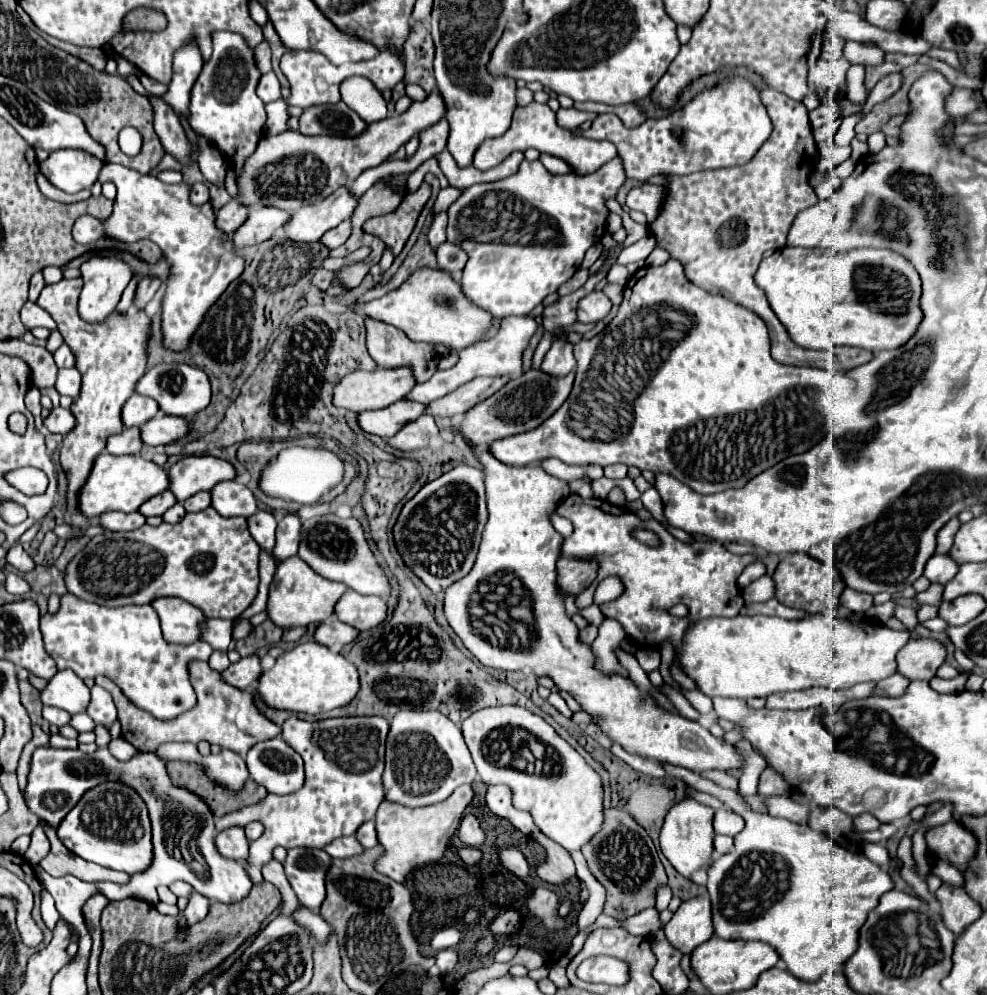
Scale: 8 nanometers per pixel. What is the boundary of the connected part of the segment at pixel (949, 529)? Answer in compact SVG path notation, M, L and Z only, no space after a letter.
M950 520L948 526L944 526L938 534L938 546L936 546L936 554L948 554L948 550L952 548L952 542L954 542L954 534L958 532L960 524L958 520Z

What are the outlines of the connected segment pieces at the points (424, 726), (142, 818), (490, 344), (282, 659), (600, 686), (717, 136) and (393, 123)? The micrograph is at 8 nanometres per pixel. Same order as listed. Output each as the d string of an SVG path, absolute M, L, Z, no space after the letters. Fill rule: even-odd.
M398 710L386 738L384 790L390 802L402 806L430 806L446 800L458 786L476 780L476 768L460 728L436 710Z
M102 782L92 790L84 792L78 806L74 806L58 826L58 838L76 856L96 862L100 866L136 874L148 868L152 862L152 842L150 842L150 820L146 804L122 782Z
M508 316L508 318L504 318L498 334L492 340L476 342L476 344L464 348L460 352L460 360L458 360L458 364L454 368L436 372L428 382L416 384L406 398L414 400L414 402L430 404L432 400L442 398L442 396L454 392L458 386L466 384L468 380L472 380L476 376L490 376L490 378L508 376L508 380L518 378L522 374L522 360L520 360L522 358L522 350L526 348L526 344L532 338L534 330L536 330L536 322L534 322L532 316Z
M316 642L298 644L290 652L276 658L276 666L258 678L260 700L274 710L290 710L304 714L320 714L348 704L358 692L358 672L340 654L330 652Z
M482 450L480 452L480 462L484 464L484 474L486 474L486 502L488 502L488 524L484 528L482 534L482 544L478 550L478 558L476 564L472 568L472 572L464 578L458 580L456 584L452 584L446 590L446 598L444 598L444 614L448 624L452 626L452 630L460 636L460 640L464 642L464 646L480 660L480 664L496 668L496 670L534 670L536 676L552 676L556 686L560 690L570 692L580 704L582 708L600 718L600 728L618 744L622 744L628 752L632 754L640 754L646 756L650 760L656 762L670 762L676 766L686 766L694 772L704 772L704 770L712 770L712 768L720 768L720 770L728 770L728 768L740 768L742 766L742 756L734 750L732 744L722 742L720 738L714 738L706 728L702 728L698 722L686 720L682 716L676 714L668 714L662 708L656 706L656 702L642 694L632 680L622 678L622 676L602 676L596 668L594 668L594 656L590 652L590 646L578 642L578 628L574 626L574 622L570 620L570 616L564 610L564 598L560 596L560 590L556 586L556 560L560 556L560 544L562 544L562 536L552 528L548 514L556 510L558 500L566 498L570 494L570 486L566 480L560 480L556 476L550 476L548 472L540 470L540 468L530 468L530 466L506 466L502 462L498 462L490 452ZM482 582L494 582L494 590L506 590L506 598L508 592L512 596L514 592L528 592L530 600L532 600L532 614L534 614L534 634L537 635L536 640L530 644L529 648L500 648L493 646L486 638L482 638L480 634L474 632L472 622L470 622L470 612L468 612L468 604L474 596L474 592L478 590L478 586Z
M742 78L726 80L720 86L706 90L704 94L698 94L692 102L684 104L680 110L658 118L658 120L646 120L644 124L636 128L626 128L616 114L600 114L594 118L592 128L578 134L592 140L608 140L618 148L618 156L622 160L626 178L646 180L654 174L692 174L700 170L714 170L714 168L730 168L730 166L742 166L748 164L754 154L760 150L762 142L770 136L772 122L766 114L766 108L760 102L758 90L748 84Z
M432 92L426 100L414 102L404 114L388 116L380 122L368 124L368 130L356 138L332 138L332 136L304 136L300 132L282 132L276 136L264 136L256 152L246 158L244 170L240 170L236 188L238 202L242 206L276 206L284 212L298 210L304 202L324 200L340 186L354 182L364 170L378 166L400 146L404 146L414 134L436 124L444 114L444 102L438 92Z

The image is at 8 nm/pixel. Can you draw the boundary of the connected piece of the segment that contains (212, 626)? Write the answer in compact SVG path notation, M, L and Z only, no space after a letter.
M208 620L208 630L204 638L214 650L226 652L232 640L232 620Z

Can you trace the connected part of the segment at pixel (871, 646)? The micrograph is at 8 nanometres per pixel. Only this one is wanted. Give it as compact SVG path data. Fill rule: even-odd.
M794 608L790 618L766 614L706 618L684 636L680 664L706 696L744 700L812 686L842 690L858 682L878 682L892 676L896 672L894 658L910 640L910 632L888 628L870 618L852 624L836 618L837 608L816 614Z

